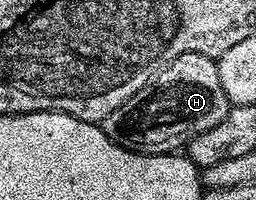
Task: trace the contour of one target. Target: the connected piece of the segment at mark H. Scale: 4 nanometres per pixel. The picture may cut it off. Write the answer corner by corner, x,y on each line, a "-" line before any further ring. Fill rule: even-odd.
183,54
164,65
123,106
111,110
99,126
111,142
123,146
125,151
158,157
172,153
172,148
180,144
182,147
195,134
203,134
203,130
211,130
211,126
223,122
230,107
223,84
219,82
216,59
203,54

